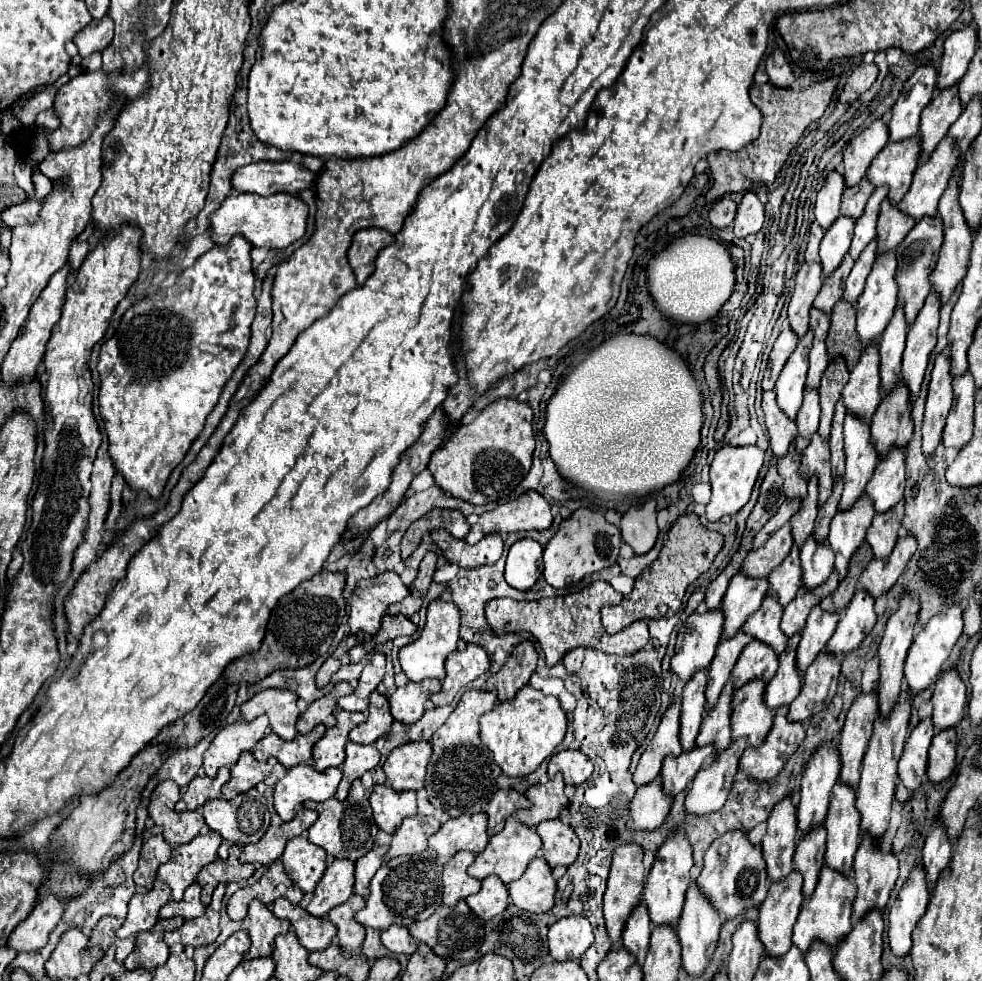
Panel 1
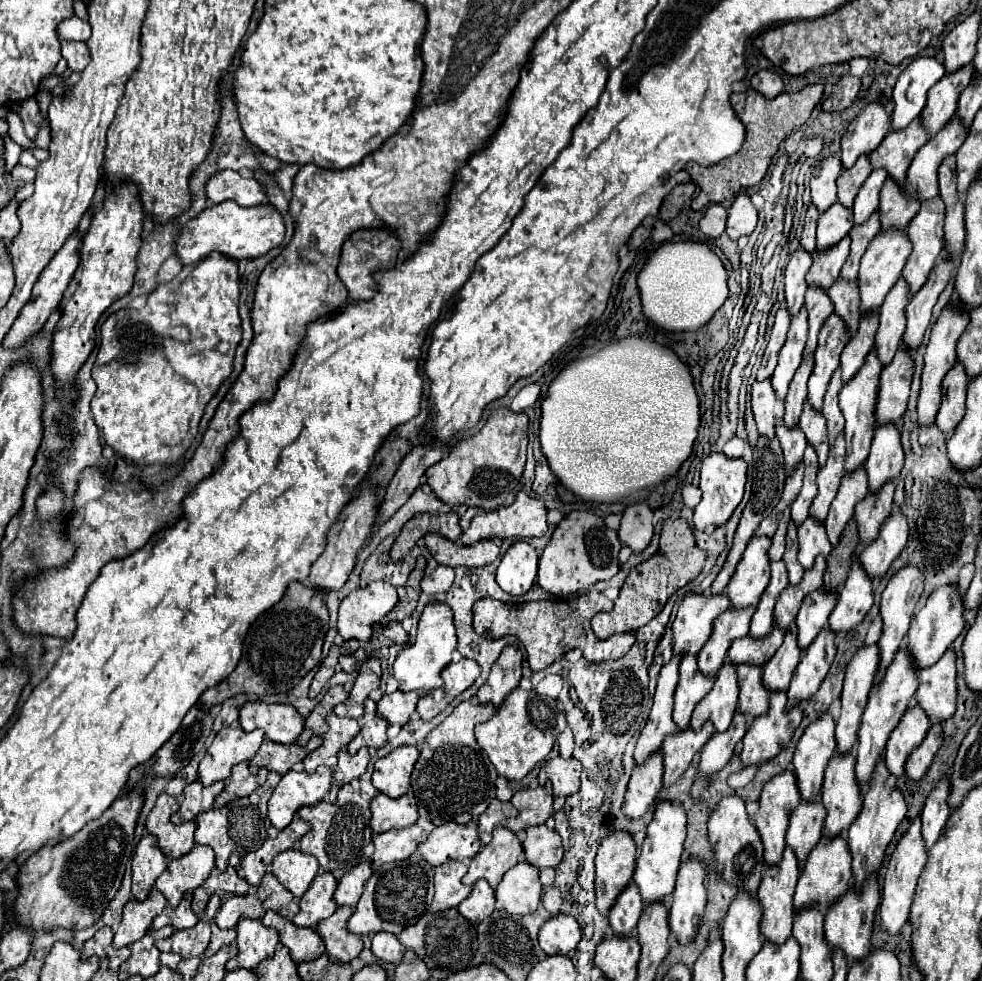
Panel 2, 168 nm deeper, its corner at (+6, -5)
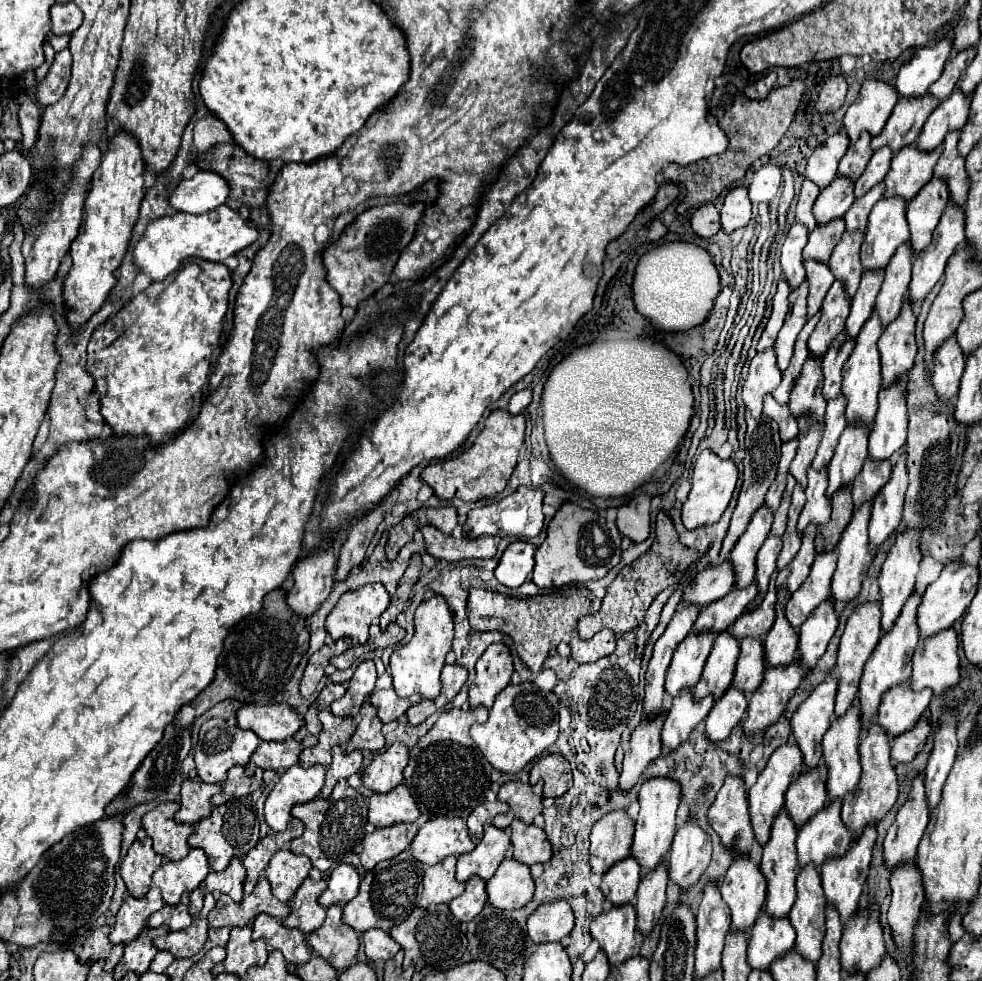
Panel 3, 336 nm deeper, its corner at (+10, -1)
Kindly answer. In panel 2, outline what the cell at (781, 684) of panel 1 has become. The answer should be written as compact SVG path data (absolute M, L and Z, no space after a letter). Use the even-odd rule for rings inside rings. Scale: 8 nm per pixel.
M791 623L785 631L783 645L763 665L763 683L769 691L787 691L795 667L801 659L801 647L797 645L797 629Z

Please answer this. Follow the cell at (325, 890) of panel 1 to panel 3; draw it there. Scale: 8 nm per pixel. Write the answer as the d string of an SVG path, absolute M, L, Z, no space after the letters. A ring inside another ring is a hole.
M311 877L297 889L297 893L287 901L291 913L283 919L285 927L297 927L305 933L315 931L325 921L325 909L319 905L319 895L327 889L327 881L313 881Z

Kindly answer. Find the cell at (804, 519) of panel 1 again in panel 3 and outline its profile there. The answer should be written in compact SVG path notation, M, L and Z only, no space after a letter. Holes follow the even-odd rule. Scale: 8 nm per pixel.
M801 417L799 421L799 449L797 455L791 463L791 475L797 479L797 483L801 483L801 487L805 487L805 479L807 479L807 469L811 467L813 459L815 459L815 451L819 447L821 441L821 425L817 425L815 421L811 421L809 417Z

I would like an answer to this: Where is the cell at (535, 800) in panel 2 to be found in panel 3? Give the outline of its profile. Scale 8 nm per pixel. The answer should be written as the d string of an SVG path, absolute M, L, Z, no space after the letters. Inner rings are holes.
M509 781L499 789L499 801L507 803L511 819L521 819L525 823L533 823L533 817L543 809L543 793L541 783L525 785L521 781Z

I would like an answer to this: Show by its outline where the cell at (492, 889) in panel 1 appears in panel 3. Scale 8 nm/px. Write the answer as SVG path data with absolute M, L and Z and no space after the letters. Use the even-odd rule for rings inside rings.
M473 875L467 881L465 891L449 903L449 909L459 921L473 921L479 915L479 911L485 907L485 903L487 903L485 881Z

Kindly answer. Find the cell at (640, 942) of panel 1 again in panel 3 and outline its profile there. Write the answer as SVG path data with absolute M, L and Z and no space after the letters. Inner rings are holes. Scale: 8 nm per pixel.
M623 859L621 863L613 865L601 881L601 891L611 905L627 905L633 903L637 895L637 887L641 881L641 867L635 859Z

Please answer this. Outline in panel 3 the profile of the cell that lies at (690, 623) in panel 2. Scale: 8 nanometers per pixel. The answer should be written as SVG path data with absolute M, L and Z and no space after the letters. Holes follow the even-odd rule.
M723 563L717 567L707 567L697 573L697 577L683 589L683 605L705 607L721 597L725 597L735 585L735 575L731 563Z

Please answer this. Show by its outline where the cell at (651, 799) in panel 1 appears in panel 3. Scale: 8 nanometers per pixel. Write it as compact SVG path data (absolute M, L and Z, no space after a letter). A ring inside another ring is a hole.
M665 715L653 719L653 721L641 721L641 725L631 733L629 749L625 751L623 769L619 775L619 789L623 793L631 791L643 771L661 755L661 727L663 727Z

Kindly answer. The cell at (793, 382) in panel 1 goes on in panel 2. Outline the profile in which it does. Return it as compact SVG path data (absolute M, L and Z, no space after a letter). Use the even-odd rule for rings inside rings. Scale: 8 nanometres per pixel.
M801 307L801 311L795 317L791 317L787 341L779 351L779 363L771 377L773 389L779 399L785 399L785 395L787 395L789 383L801 363L801 353L805 349L805 341L807 341L807 309Z

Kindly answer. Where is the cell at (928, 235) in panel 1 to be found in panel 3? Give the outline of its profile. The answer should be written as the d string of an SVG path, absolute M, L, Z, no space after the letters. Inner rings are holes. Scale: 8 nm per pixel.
M931 179L919 193L907 203L907 223L911 229L913 255L921 255L933 239L933 231L949 203L949 191L941 179Z

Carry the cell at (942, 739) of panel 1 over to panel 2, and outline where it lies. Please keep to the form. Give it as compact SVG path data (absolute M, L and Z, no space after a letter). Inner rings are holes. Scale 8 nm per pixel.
M931 723L927 737L923 739L923 743L919 747L915 747L907 761L905 761L905 773L909 779L921 779L929 767L929 763L933 761L935 753L939 751L943 741L943 731L941 731L941 723Z

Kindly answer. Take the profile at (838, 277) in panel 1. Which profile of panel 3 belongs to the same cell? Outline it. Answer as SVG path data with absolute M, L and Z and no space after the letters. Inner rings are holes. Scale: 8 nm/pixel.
M835 219L829 225L823 227L815 227L809 233L809 243L803 249L803 259L813 259L813 261L821 261L827 263L829 255L833 253L833 247L841 241L845 233L845 221L843 219Z

